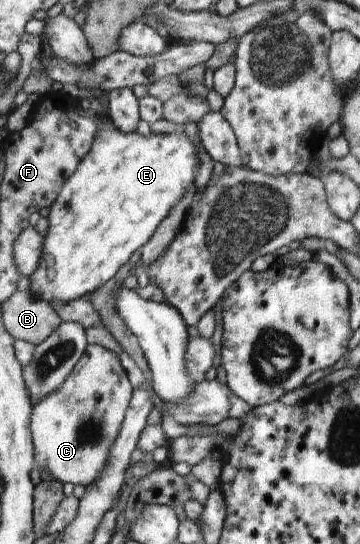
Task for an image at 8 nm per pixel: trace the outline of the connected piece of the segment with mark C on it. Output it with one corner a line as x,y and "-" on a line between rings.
88,344
78,363
66,377
62,387
50,395
46,395
36,404
32,413
32,433
35,436
36,465
48,471
55,480
72,485
94,485
102,475
110,459
110,449
116,437
122,431
123,420
130,410
131,400
134,398
134,386
123,368
119,355
112,353
103,345

